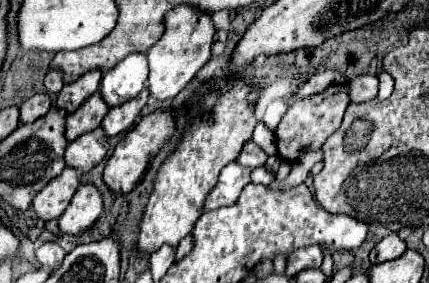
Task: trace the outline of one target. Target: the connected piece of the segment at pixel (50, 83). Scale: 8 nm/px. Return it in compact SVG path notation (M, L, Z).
M48 72L44 84L46 84L48 92L52 92L52 94L58 94L58 92L62 90L62 86L64 86L64 84L60 82L60 72Z

